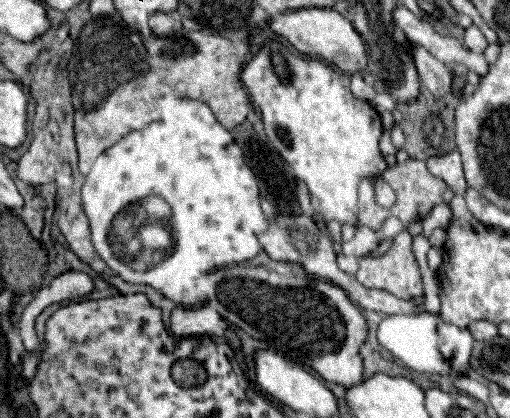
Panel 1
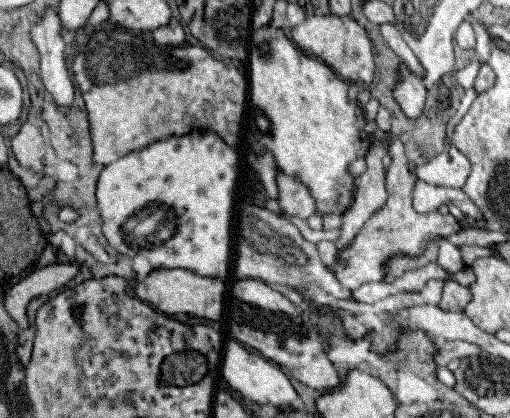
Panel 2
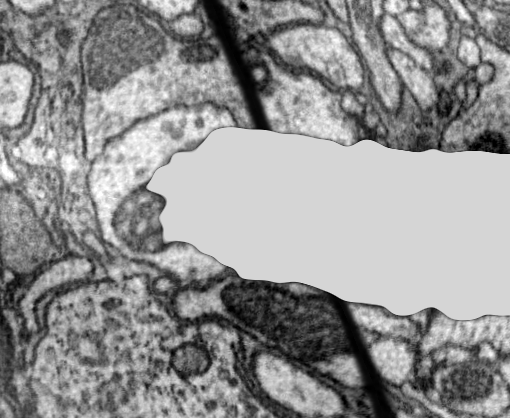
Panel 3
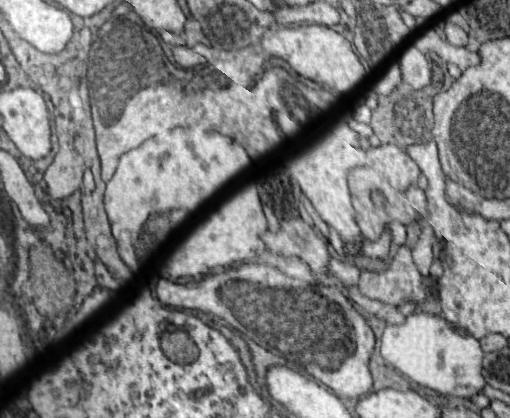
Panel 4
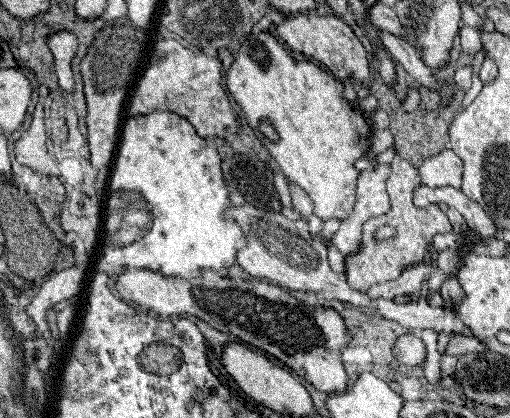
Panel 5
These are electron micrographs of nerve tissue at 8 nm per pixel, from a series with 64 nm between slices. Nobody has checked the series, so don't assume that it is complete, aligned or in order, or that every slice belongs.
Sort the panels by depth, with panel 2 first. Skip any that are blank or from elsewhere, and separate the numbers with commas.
2, 5, 3, 1, 4

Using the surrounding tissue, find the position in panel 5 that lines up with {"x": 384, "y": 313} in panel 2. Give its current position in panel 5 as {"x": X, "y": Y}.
{"x": 386, "y": 312}

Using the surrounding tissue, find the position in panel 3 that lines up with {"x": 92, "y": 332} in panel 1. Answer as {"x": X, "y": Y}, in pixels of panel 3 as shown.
{"x": 97, "y": 317}

